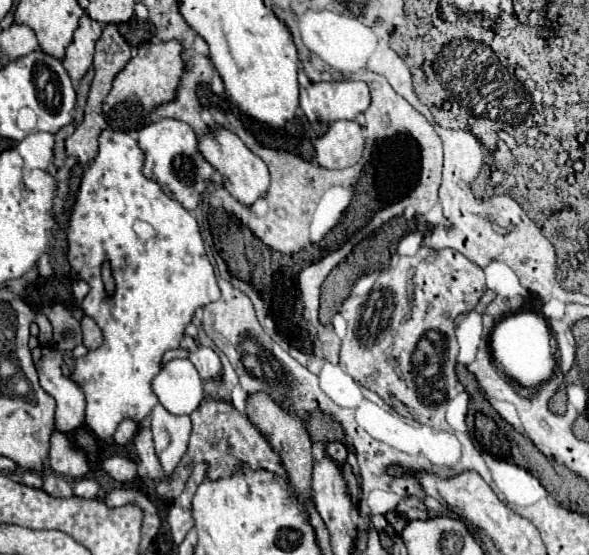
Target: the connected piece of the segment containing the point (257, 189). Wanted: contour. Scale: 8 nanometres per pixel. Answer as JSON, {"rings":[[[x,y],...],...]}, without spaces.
{"rings":[[[211,127],[205,135],[199,137],[199,151],[221,173],[223,185],[237,201],[245,205],[253,205],[259,197],[265,195],[269,185],[269,169],[263,163],[263,159],[251,153],[251,149],[247,149],[247,145],[233,131],[223,127]]]}

